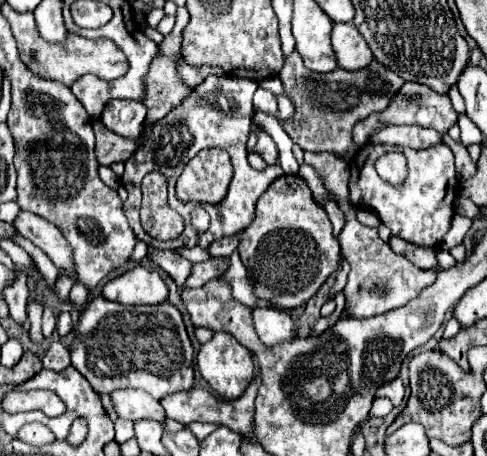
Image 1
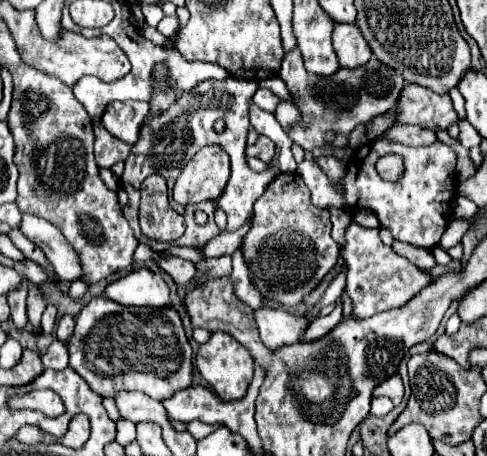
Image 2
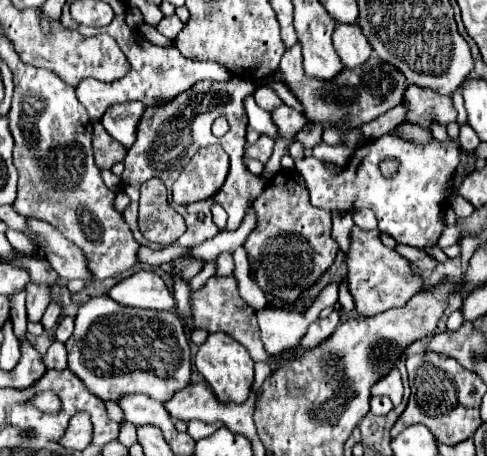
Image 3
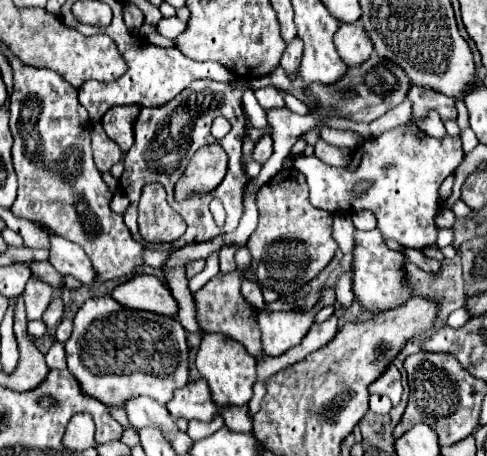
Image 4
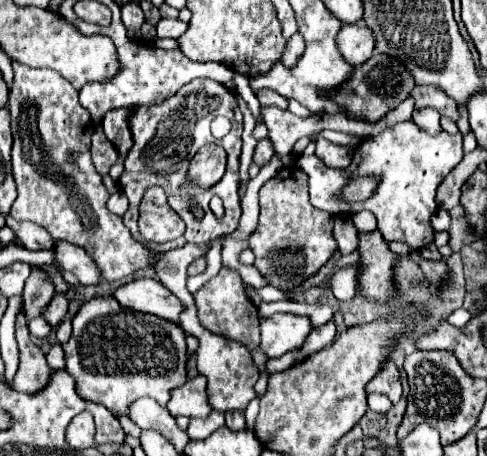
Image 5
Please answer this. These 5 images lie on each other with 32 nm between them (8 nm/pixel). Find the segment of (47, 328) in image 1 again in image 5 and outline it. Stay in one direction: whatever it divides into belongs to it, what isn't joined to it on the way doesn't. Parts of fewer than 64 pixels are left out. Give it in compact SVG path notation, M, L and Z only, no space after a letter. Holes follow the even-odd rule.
M56 294L52 298L52 302L48 304L48 308L44 310L44 318L46 318L46 322L52 328L56 328L62 322L62 318L64 318L66 312L68 312L68 300L66 300L66 296L64 294Z

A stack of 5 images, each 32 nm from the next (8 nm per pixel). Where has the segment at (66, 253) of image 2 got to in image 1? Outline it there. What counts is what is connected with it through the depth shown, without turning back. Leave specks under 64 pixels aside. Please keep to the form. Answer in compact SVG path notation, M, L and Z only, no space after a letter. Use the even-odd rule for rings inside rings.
M20 210L18 218L14 220L14 228L24 238L28 238L32 244L36 244L40 250L44 250L50 256L50 260L58 266L60 274L62 274L62 270L66 270L70 276L74 274L74 270L72 270L72 248L54 224L50 224L48 220L40 218L32 212Z

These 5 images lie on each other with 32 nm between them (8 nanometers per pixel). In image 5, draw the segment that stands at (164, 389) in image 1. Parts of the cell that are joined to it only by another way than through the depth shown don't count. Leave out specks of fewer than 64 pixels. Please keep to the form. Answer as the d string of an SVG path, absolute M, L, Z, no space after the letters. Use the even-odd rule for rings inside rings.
M112 296L88 300L78 310L72 324L74 324L72 338L62 348L66 354L66 370L74 376L76 390L84 400L100 402L112 412L126 414L128 404L142 396L152 396L156 402L166 404L170 400L170 392L174 388L180 388L188 378L186 376L186 332L182 330L180 324L122 308Z

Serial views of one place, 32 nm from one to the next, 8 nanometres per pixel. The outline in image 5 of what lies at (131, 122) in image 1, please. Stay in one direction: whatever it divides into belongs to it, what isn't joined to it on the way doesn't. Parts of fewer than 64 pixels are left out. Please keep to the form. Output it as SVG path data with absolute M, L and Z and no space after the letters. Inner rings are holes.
M114 108L112 112L106 112L104 120L102 120L102 128L104 134L108 136L108 140L112 140L116 144L116 148L120 150L120 156L124 158L132 146L132 132L128 130L128 116L132 114L132 108Z

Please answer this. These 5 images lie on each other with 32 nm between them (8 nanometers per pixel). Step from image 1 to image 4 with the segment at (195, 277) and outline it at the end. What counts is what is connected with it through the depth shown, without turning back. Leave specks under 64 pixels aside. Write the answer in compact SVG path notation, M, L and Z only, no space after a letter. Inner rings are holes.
M224 248L220 252L220 272L232 272L236 268L234 252L236 252L236 248Z

